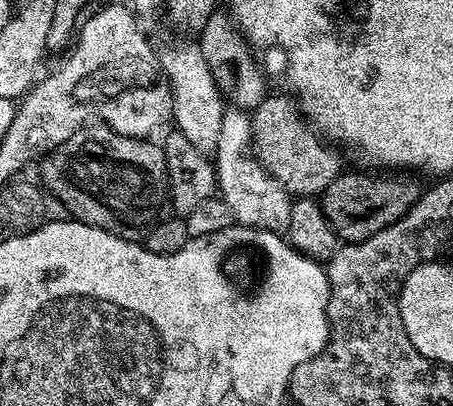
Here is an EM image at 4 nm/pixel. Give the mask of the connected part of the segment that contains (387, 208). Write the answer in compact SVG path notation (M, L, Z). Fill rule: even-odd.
M365 171L369 173L342 172L327 188L319 194L319 200L323 207L323 215L331 223L338 238L342 242L352 243L362 241L375 231L383 231L391 223L395 223L421 196L422 186L417 186L409 175L382 175L377 171Z

